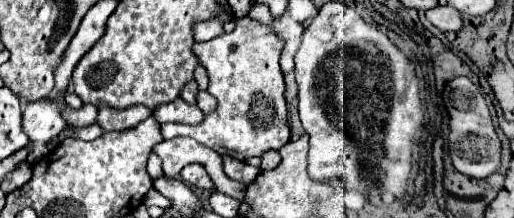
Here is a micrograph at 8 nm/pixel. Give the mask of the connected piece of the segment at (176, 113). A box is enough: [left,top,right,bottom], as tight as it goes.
[153,99,203,125]

